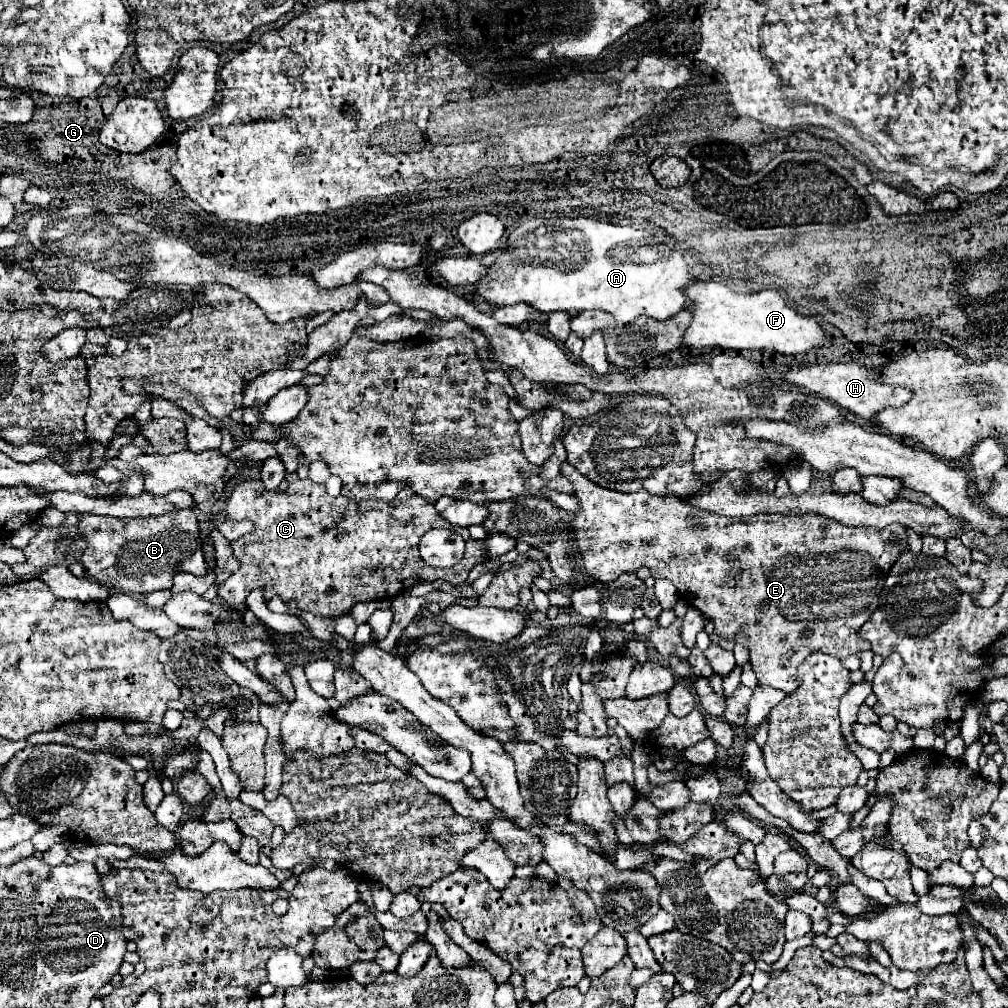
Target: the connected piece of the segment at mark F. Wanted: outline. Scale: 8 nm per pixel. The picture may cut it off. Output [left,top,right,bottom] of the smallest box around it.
[684,281,828,355]

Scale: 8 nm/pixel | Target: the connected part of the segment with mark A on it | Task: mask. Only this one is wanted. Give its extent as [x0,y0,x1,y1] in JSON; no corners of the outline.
[478,221,694,323]

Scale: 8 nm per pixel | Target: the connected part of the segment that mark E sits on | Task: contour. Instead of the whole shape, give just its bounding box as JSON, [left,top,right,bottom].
[560,461,908,695]

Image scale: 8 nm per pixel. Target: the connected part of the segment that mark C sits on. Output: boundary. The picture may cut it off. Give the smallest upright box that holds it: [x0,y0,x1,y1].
[218,479,486,615]

